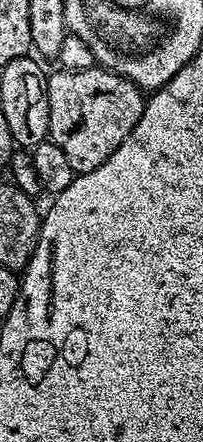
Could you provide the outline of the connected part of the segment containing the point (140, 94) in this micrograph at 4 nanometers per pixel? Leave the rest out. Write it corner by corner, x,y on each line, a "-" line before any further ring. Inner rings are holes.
92,66
83,71
58,69
46,81
50,110
49,142
64,149
68,165
83,175
108,161
108,157
132,133
140,121
144,106
144,91
132,80
104,67

